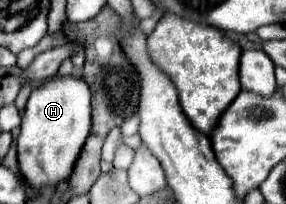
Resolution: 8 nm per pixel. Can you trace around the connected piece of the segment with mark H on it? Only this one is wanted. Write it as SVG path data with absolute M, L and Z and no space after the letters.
M80 76L54 78L30 94L18 136L18 168L30 188L56 186L72 176L80 150L90 134L90 90Z

